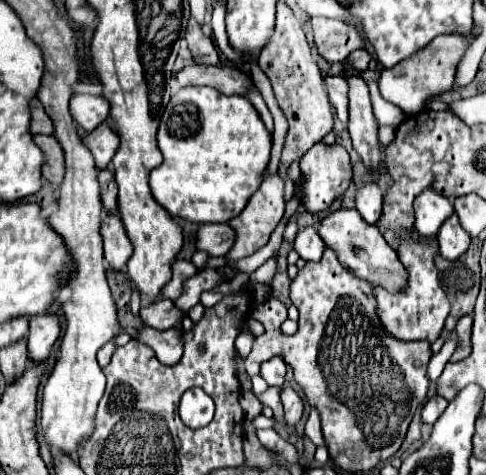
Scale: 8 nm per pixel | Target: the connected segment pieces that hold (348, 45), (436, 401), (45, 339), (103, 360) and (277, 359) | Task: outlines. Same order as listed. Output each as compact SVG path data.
M312 18L312 30L318 52L330 62L346 60L350 52L354 52L356 48L364 48L360 32L342 20Z
M432 396L422 408L422 422L434 424L438 420L438 416L446 410L446 406L448 406L448 402L442 396Z
M54 314L32 316L30 318L30 334L26 338L28 354L32 362L44 362L48 358L50 348L60 336L60 322Z
M114 337L110 342L106 343L97 353L97 360L101 367L109 364L112 354L115 352L117 345Z
M274 356L260 364L260 376L268 382L268 386L282 386L286 374L286 364L282 356Z

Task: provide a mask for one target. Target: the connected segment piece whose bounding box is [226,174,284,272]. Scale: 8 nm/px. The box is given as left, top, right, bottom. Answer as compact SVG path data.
M272 174L272 176L268 176L268 178L262 182L262 186L258 188L258 192L254 192L254 196L252 196L250 202L246 204L246 208L244 208L238 216L234 216L234 220L228 222L228 224L234 228L234 232L236 232L234 246L232 246L230 252L226 254L228 264L230 264L230 268L232 268L234 272L238 272L238 270L236 270L236 262L238 262L240 258L246 258L246 256L254 254L256 250L260 250L262 246L268 244L268 240L270 240L272 232L276 230L278 222L282 220L282 216L284 216L284 182L282 182L282 178L280 178L278 174Z

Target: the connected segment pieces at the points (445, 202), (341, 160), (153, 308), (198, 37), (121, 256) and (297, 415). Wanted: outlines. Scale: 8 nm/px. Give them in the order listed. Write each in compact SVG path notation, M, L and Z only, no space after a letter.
M426 190L420 196L416 196L414 210L416 210L414 228L424 238L436 236L444 220L448 220L454 214L452 202L434 190Z
M316 144L300 158L300 170L302 170L302 178L304 178L304 184L300 190L300 200L302 200L302 206L306 208L304 212L326 210L336 200L336 196L340 196L352 182L350 156L344 150L344 146L340 146L340 144L334 144L334 146Z
M154 300L146 308L140 308L140 318L146 326L156 330L168 330L182 322L182 312L174 306L172 300Z
M190 20L186 26L186 42L188 50L192 52L192 60L196 64L212 64L212 66L220 64L212 38L202 32L202 26L196 20Z
M104 212L100 236L104 242L104 260L110 270L122 270L132 254L132 244L124 232L124 226L116 214Z
M284 388L280 396L282 396L282 404L284 404L284 420L286 420L286 424L290 424L290 426L298 424L298 420L302 418L302 410L304 410L302 398L292 388Z

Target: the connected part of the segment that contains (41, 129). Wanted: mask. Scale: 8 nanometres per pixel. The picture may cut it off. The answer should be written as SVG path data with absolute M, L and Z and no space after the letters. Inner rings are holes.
M38 98L30 100L30 132L32 134L52 134L52 122L44 112Z

